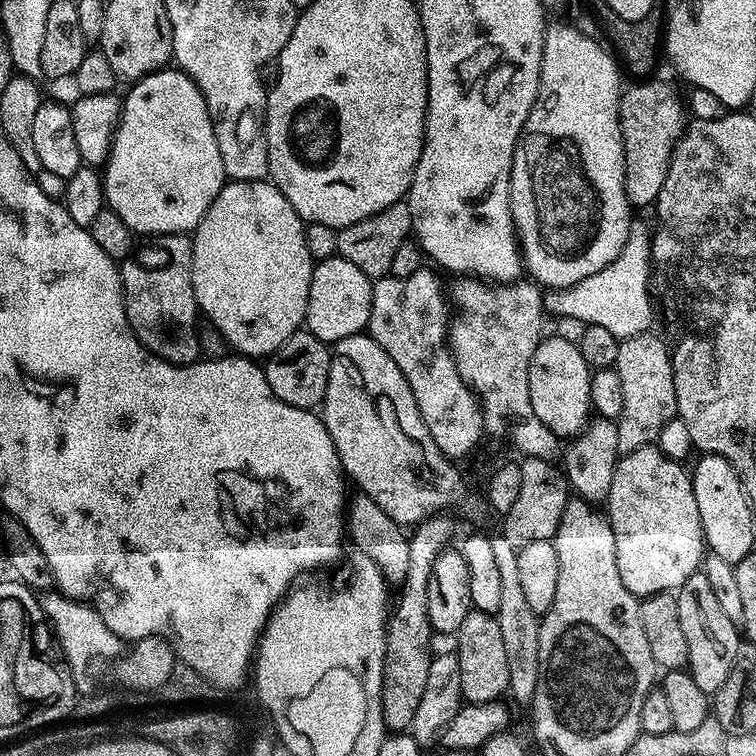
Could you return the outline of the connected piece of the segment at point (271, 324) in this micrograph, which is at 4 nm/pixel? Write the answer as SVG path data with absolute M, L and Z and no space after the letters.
M267 179L233 180L225 183L224 188L218 194L218 198L214 198L214 202L200 220L200 224L191 233L192 285L194 286L197 309L202 313L203 319L205 316L205 321L220 332L224 343L233 353L249 358L267 358L284 345L286 338L290 338L294 333L301 331L302 325L305 323L304 315L310 298L310 278L314 267L310 249L306 246L305 227L305 221L301 220L300 215L294 210L294 206L290 206L288 199L276 189L275 184Z

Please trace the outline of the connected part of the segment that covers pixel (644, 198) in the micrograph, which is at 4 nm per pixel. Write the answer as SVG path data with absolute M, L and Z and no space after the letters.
M648 78L636 82L632 89L620 98L620 129L624 143L624 189L633 205L655 205L662 186L666 182L668 164L684 135L686 104L672 84L664 80Z

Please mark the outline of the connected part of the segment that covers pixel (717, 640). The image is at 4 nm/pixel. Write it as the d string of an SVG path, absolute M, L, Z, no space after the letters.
M698 570L675 593L678 606L678 619L682 622L682 631L686 634L688 651L687 671L692 673L698 690L715 694L723 687L726 678L738 664L737 656L742 643L741 635L734 622L726 618L710 581L702 570Z

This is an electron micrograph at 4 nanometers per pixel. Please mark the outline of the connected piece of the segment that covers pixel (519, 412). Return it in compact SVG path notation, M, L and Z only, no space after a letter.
M480 278L469 280L472 281L468 284L468 304L461 306L456 317L451 317L446 328L446 343L462 382L478 397L478 405L484 416L484 431L488 436L505 440L510 447L517 448L521 457L533 456L551 462L559 461L562 456L561 437L552 433L546 422L542 422L542 418L534 414L534 406L530 406L528 368L532 364L532 354L542 339L540 331L544 328L544 316L546 317L541 289L524 278L515 282L497 283L494 286L497 288L491 288L491 283Z

